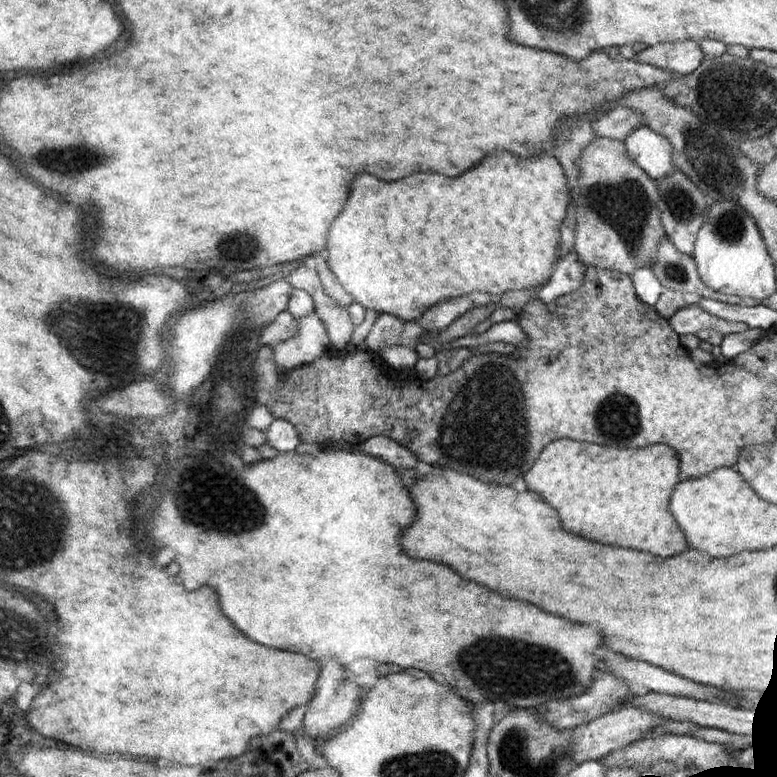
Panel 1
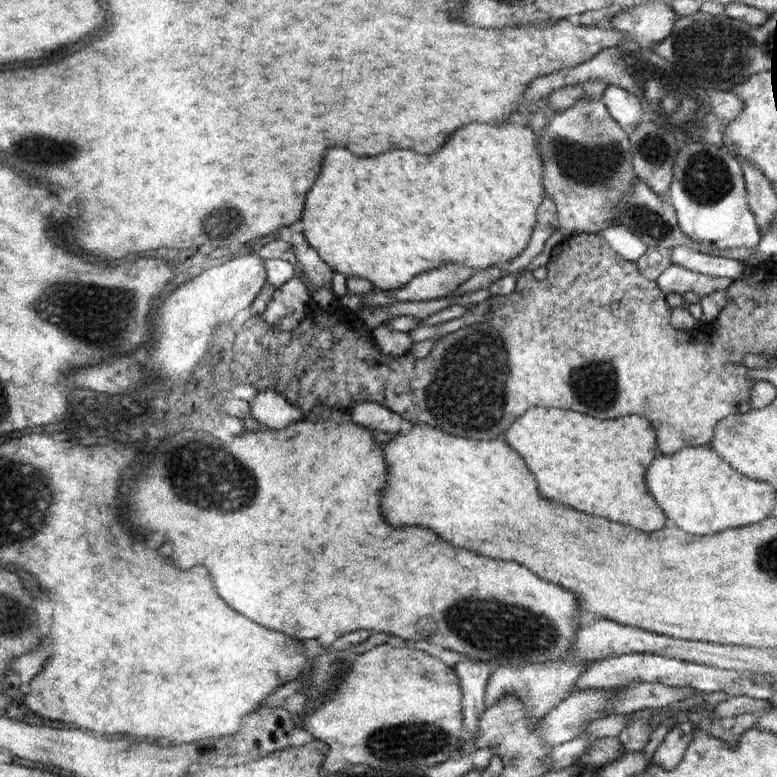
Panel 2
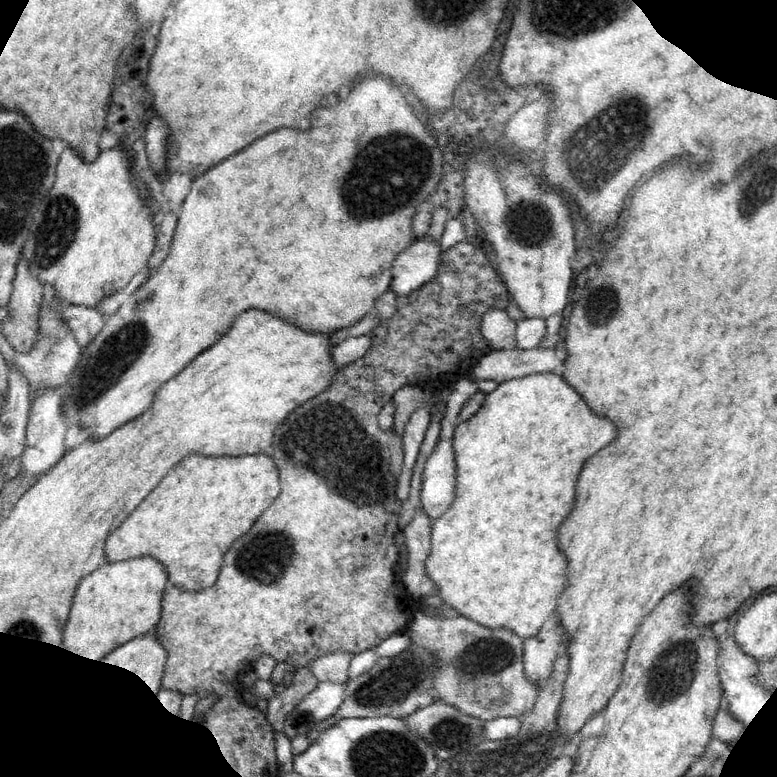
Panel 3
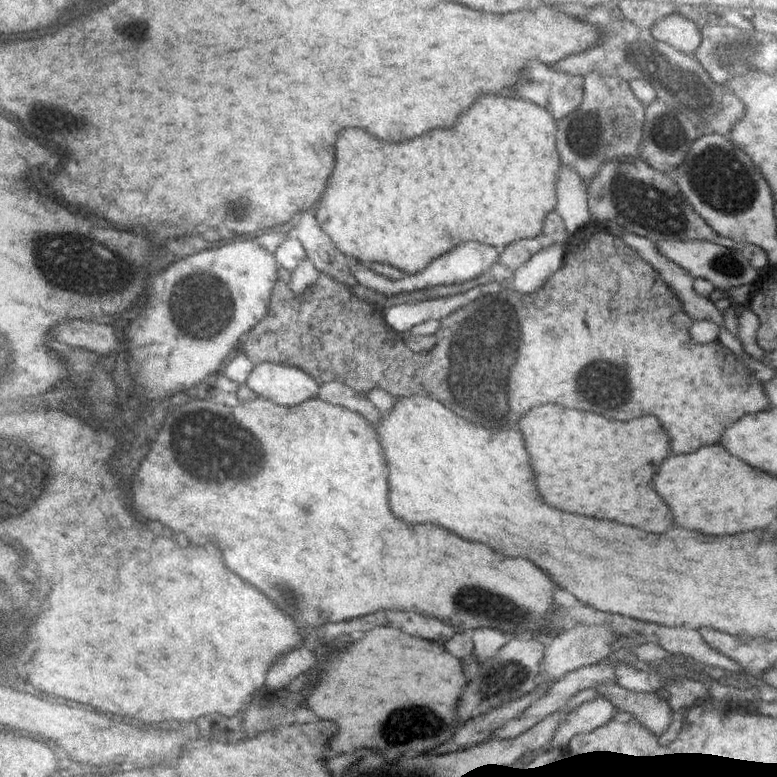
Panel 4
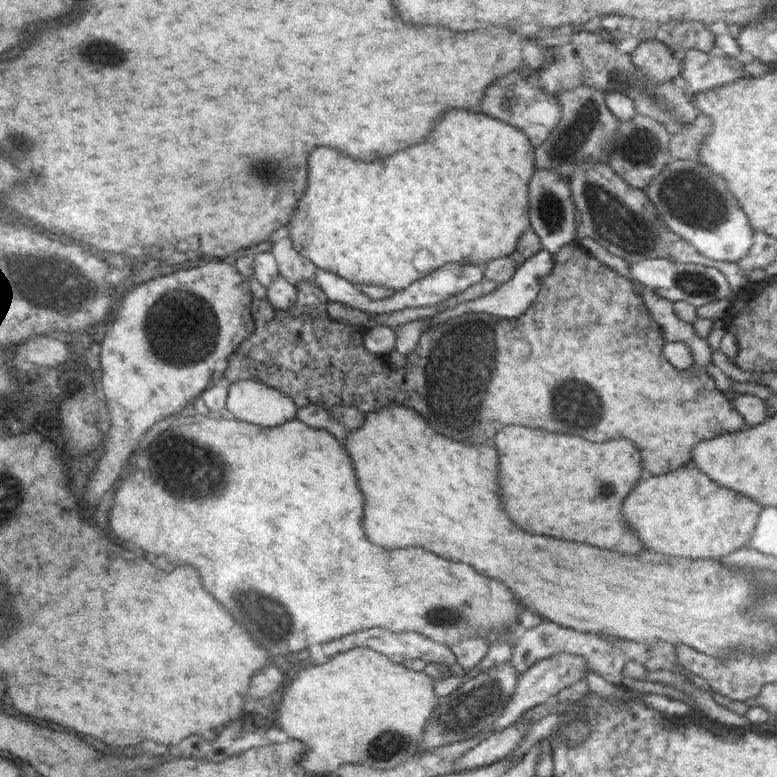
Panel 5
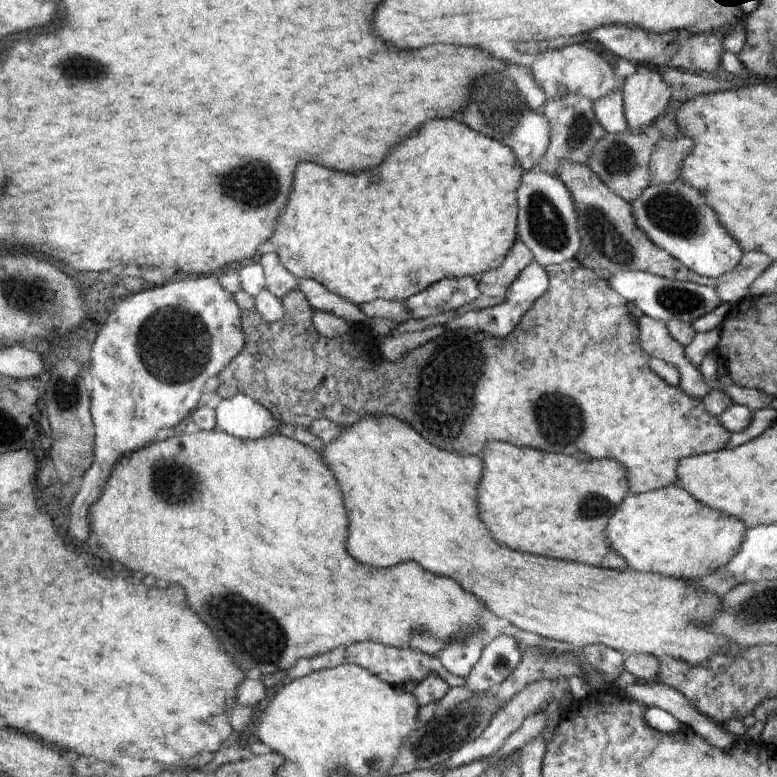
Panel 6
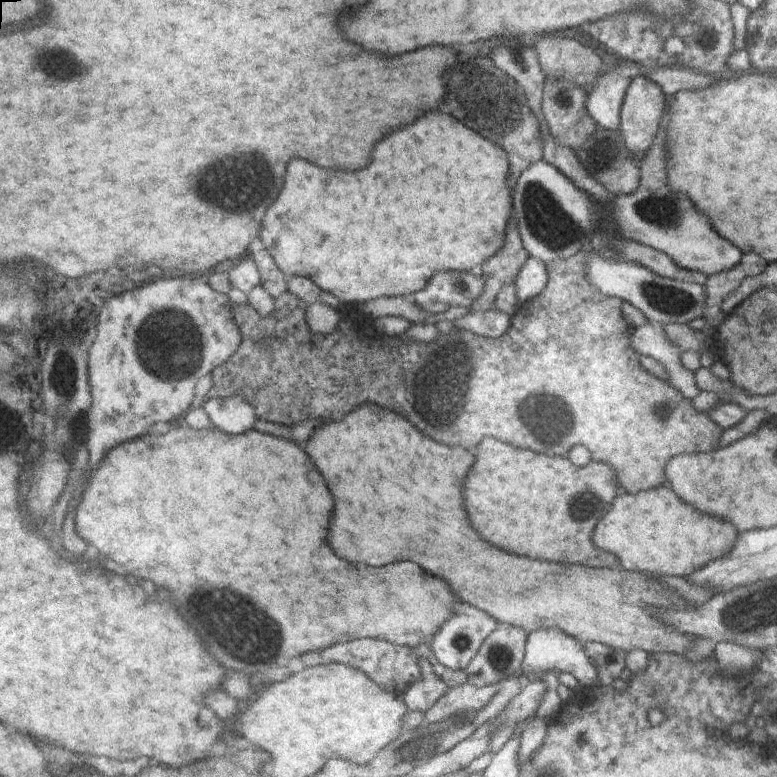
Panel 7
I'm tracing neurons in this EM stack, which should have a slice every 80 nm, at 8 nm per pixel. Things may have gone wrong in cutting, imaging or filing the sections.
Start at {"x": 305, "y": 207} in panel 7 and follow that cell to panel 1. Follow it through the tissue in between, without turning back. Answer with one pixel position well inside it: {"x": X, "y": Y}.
{"x": 404, "y": 245}

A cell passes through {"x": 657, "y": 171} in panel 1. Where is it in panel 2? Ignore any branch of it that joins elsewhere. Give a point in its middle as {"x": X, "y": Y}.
{"x": 627, "y": 109}

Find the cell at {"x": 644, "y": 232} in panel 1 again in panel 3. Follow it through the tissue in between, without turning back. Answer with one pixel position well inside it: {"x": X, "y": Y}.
{"x": 478, "y": 672}

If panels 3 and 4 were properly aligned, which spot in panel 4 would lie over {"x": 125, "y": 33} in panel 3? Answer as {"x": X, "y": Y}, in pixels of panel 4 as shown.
{"x": 216, "y": 752}

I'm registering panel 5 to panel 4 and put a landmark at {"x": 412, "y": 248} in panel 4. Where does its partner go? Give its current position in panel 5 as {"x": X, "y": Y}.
{"x": 396, "y": 270}

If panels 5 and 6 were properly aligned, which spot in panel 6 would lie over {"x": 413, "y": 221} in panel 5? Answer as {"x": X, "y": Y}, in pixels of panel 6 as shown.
{"x": 409, "y": 238}

